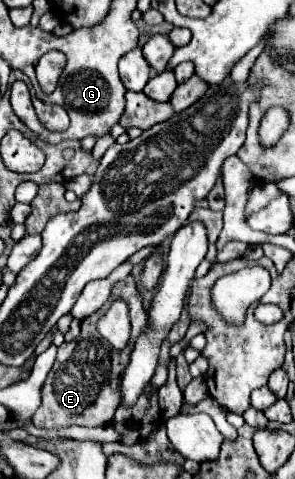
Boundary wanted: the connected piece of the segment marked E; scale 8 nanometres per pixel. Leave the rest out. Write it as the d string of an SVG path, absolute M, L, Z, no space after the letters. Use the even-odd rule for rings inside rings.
M128 275L126 279L114 283L110 299L96 313L92 313L90 317L82 321L80 337L70 343L62 343L58 347L56 361L40 391L42 405L34 413L34 425L46 427L46 429L60 429L60 427L70 427L70 425L102 427L110 423L114 417L114 411L118 409L118 401L120 401L120 373L124 371L124 365L128 363L128 353L132 351L140 335L140 329L144 329L144 321L146 321L146 311L142 305L142 295L136 287L136 279ZM114 297L124 297L129 309L131 336L122 351L112 349L112 345L108 345L108 341L104 341L100 333L96 331L96 321L106 313Z

